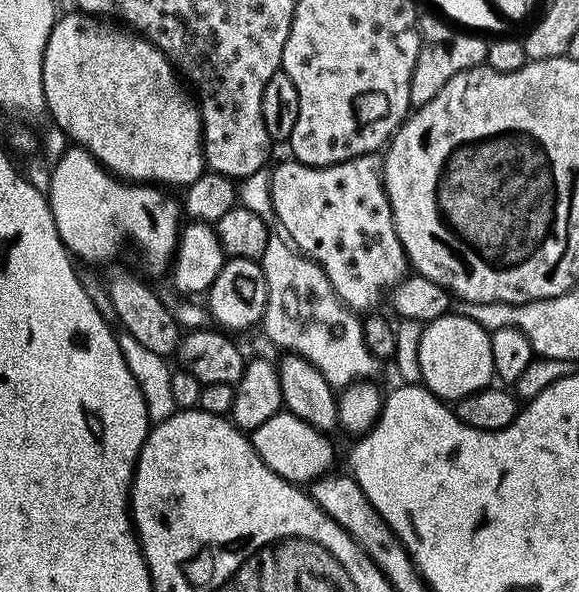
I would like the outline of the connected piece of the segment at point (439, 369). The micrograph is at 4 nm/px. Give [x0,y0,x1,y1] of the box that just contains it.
[416,313,494,401]

